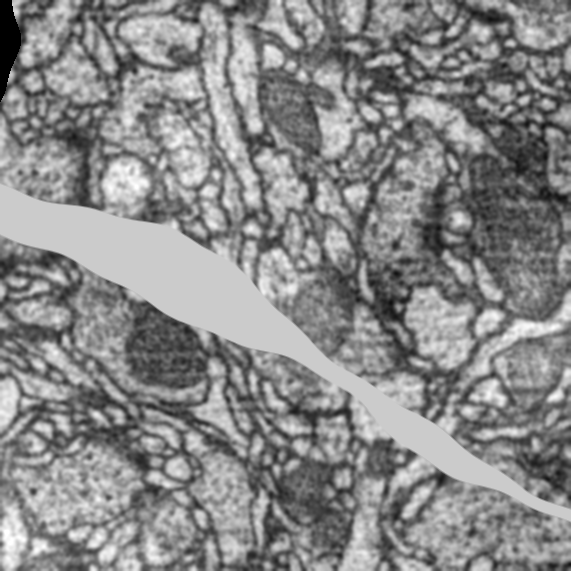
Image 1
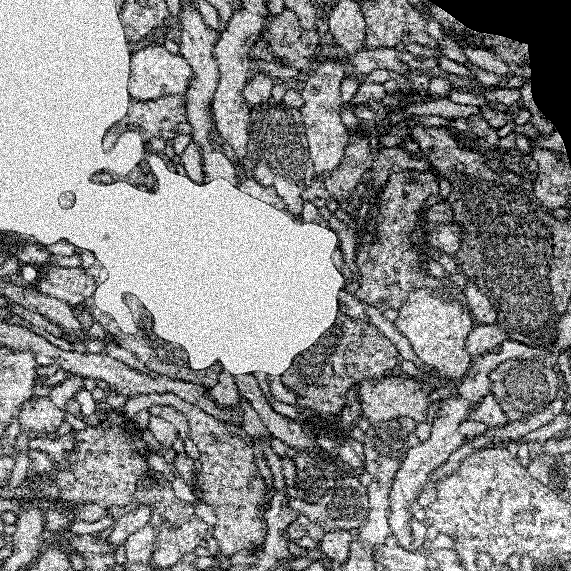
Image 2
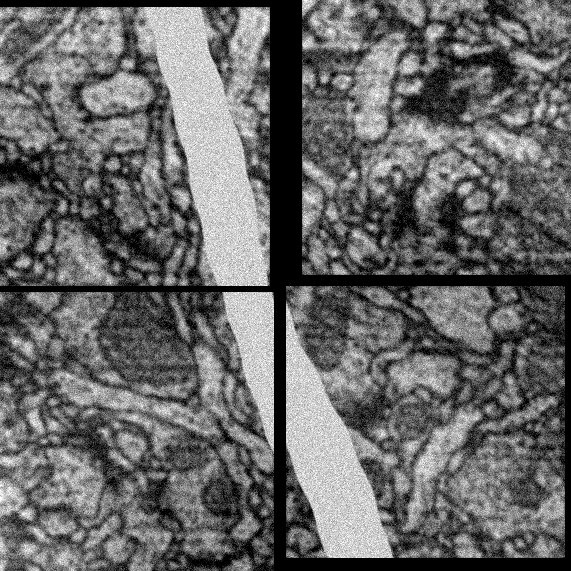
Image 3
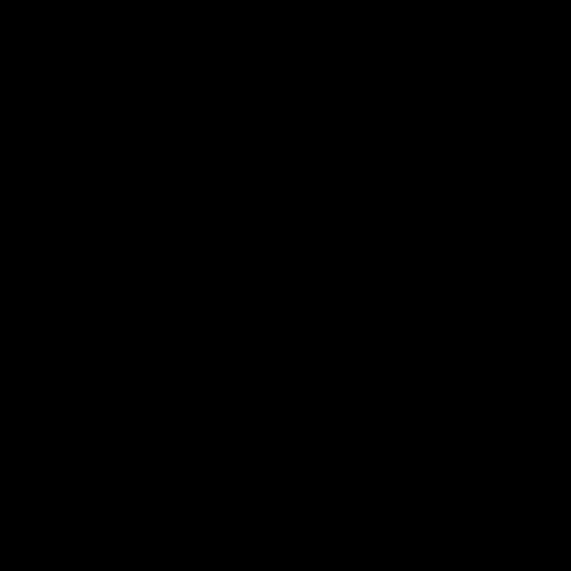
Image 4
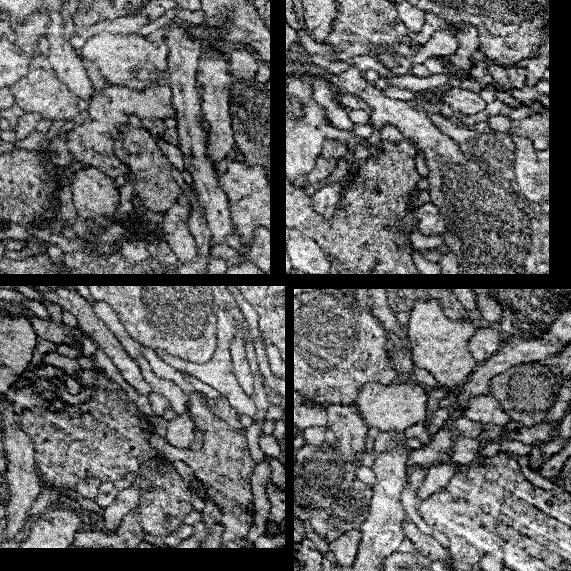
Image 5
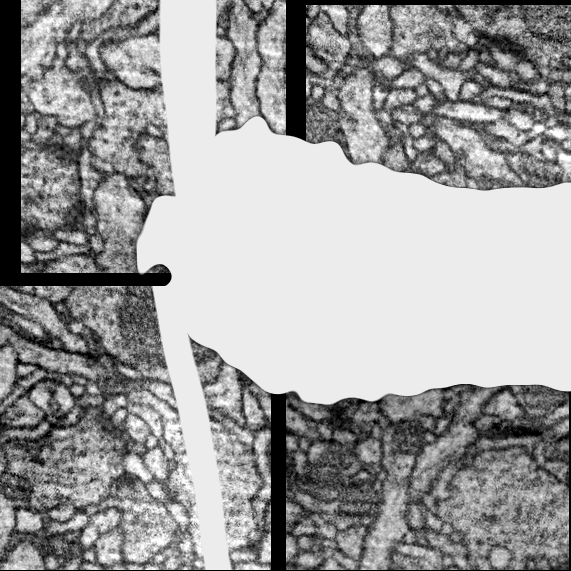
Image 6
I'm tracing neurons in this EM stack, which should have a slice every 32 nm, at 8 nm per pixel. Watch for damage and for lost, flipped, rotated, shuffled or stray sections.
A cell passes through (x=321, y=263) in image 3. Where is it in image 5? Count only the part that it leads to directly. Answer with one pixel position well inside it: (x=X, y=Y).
(x=262, y=253)

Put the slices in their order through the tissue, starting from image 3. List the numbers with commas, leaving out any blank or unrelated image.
3, 2, 6, 1, 5

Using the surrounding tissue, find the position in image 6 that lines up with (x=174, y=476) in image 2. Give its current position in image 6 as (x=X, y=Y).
(x=148, y=475)

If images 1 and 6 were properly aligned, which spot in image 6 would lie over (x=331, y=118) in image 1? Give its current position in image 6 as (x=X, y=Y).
(x=360, y=142)

